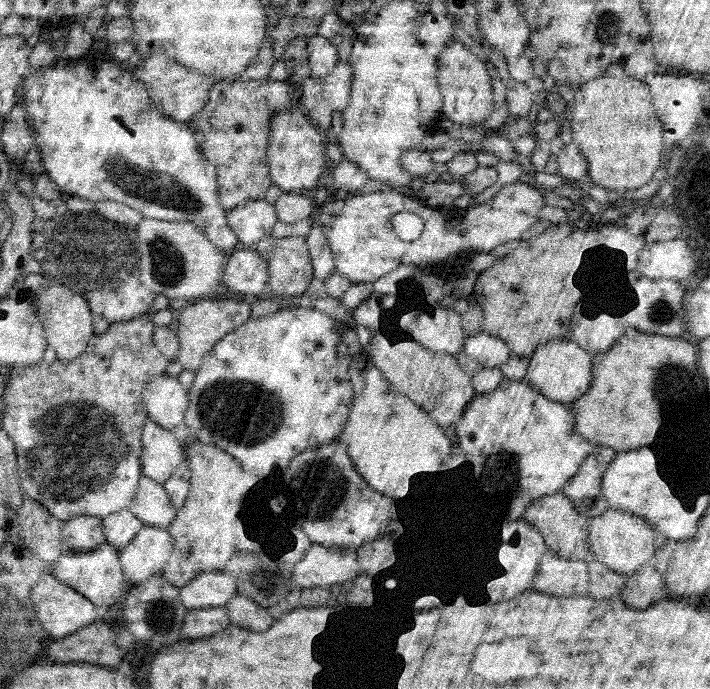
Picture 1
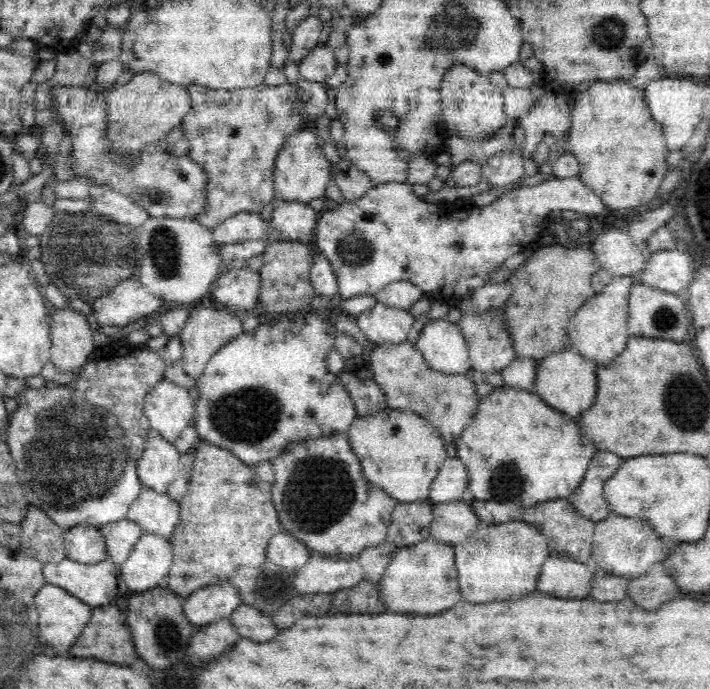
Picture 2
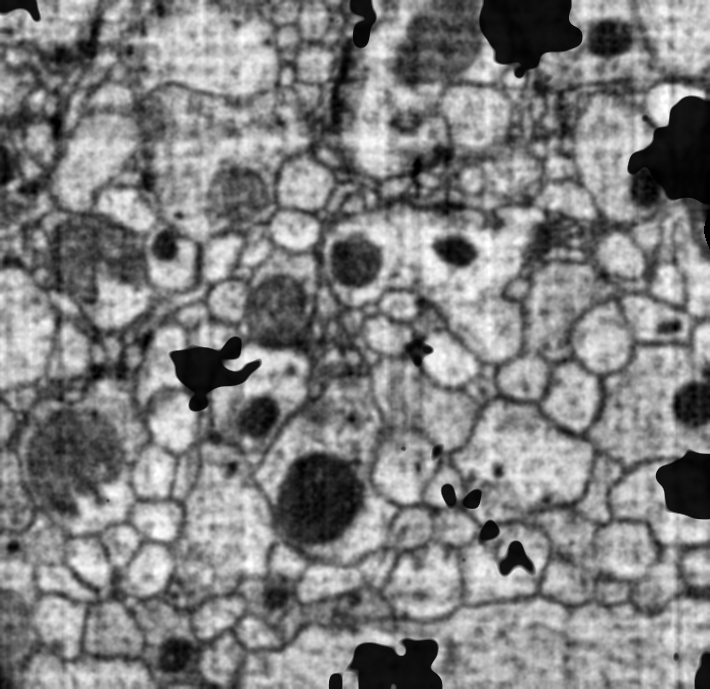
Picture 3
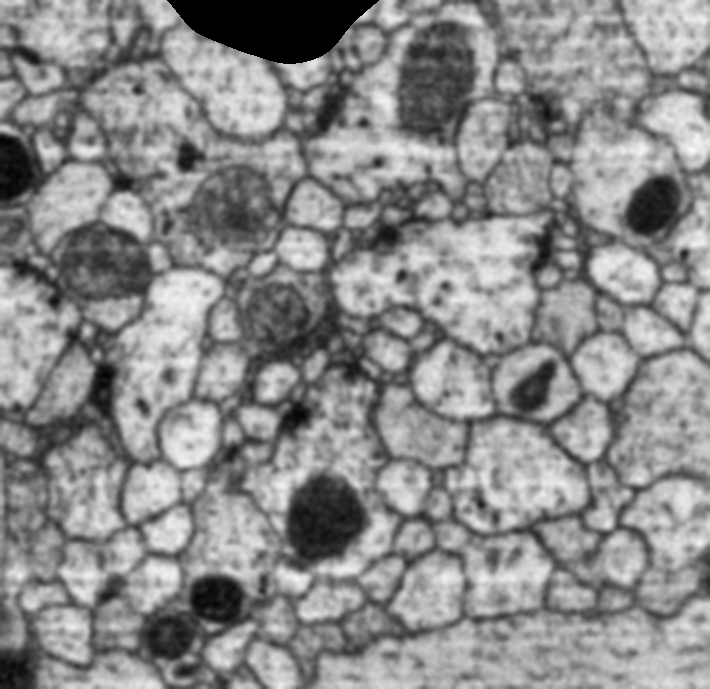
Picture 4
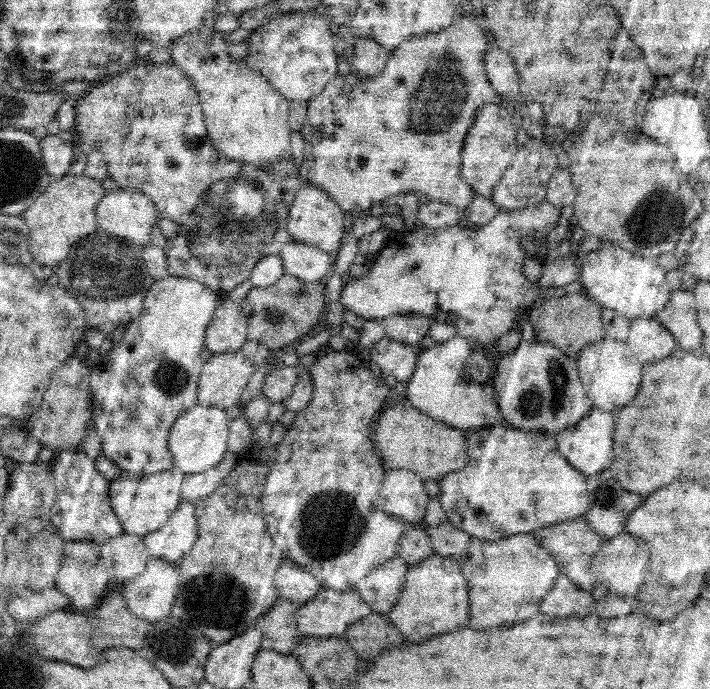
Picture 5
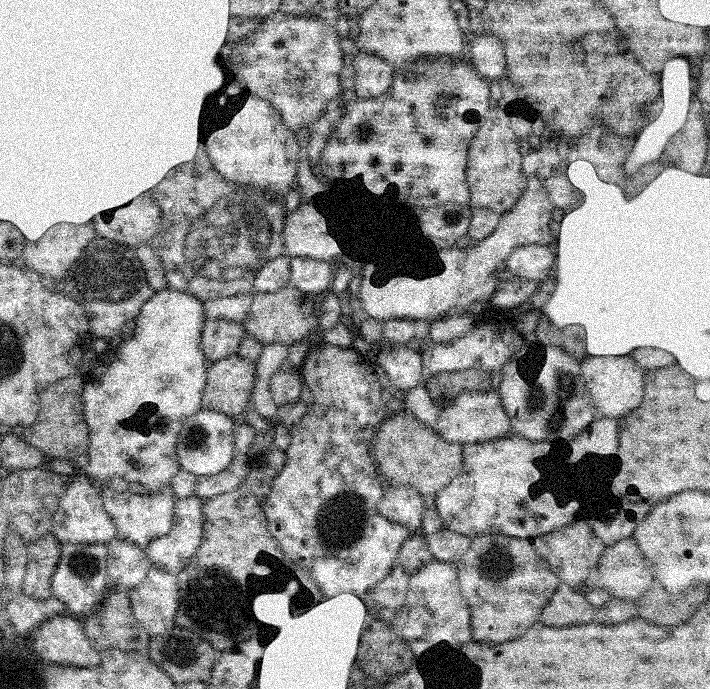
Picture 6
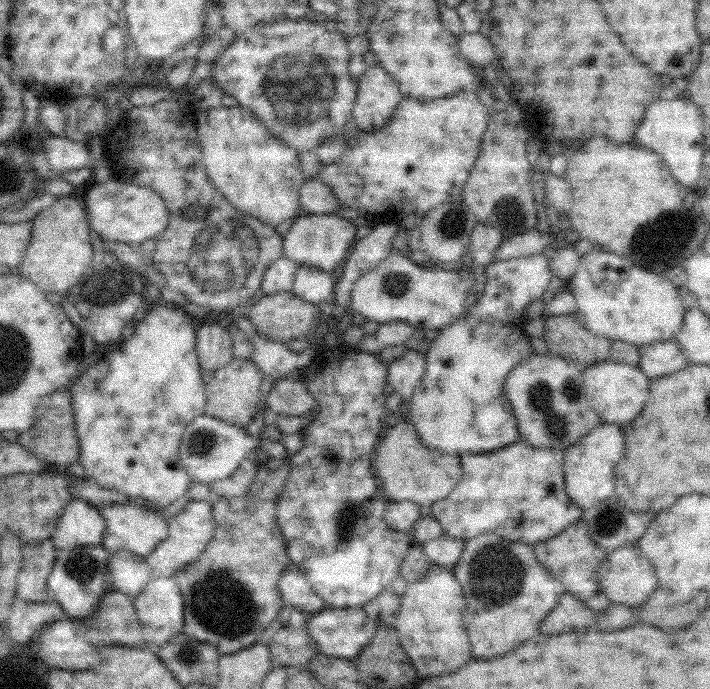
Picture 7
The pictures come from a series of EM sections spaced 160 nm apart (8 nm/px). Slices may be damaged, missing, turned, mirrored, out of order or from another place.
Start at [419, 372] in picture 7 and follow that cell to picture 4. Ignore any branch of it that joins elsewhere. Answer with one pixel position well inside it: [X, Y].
[393, 353]

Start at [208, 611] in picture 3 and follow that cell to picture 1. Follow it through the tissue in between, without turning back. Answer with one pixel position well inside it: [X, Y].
[214, 589]

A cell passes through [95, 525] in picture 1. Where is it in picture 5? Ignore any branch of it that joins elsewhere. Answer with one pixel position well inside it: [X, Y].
[83, 577]

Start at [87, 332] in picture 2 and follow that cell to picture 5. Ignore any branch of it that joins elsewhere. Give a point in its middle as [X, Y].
[63, 422]

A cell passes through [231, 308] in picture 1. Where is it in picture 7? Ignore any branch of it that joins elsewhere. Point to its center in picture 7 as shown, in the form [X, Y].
[233, 392]

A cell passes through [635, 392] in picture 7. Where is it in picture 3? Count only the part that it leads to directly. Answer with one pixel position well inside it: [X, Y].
[601, 341]

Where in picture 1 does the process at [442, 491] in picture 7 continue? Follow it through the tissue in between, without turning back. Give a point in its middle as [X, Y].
[434, 380]

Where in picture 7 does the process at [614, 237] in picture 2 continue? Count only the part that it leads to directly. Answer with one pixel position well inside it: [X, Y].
[615, 299]

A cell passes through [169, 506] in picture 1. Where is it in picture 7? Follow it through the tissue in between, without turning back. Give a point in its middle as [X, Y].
[191, 531]

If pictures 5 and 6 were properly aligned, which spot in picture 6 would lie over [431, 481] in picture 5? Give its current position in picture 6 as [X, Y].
[431, 481]

